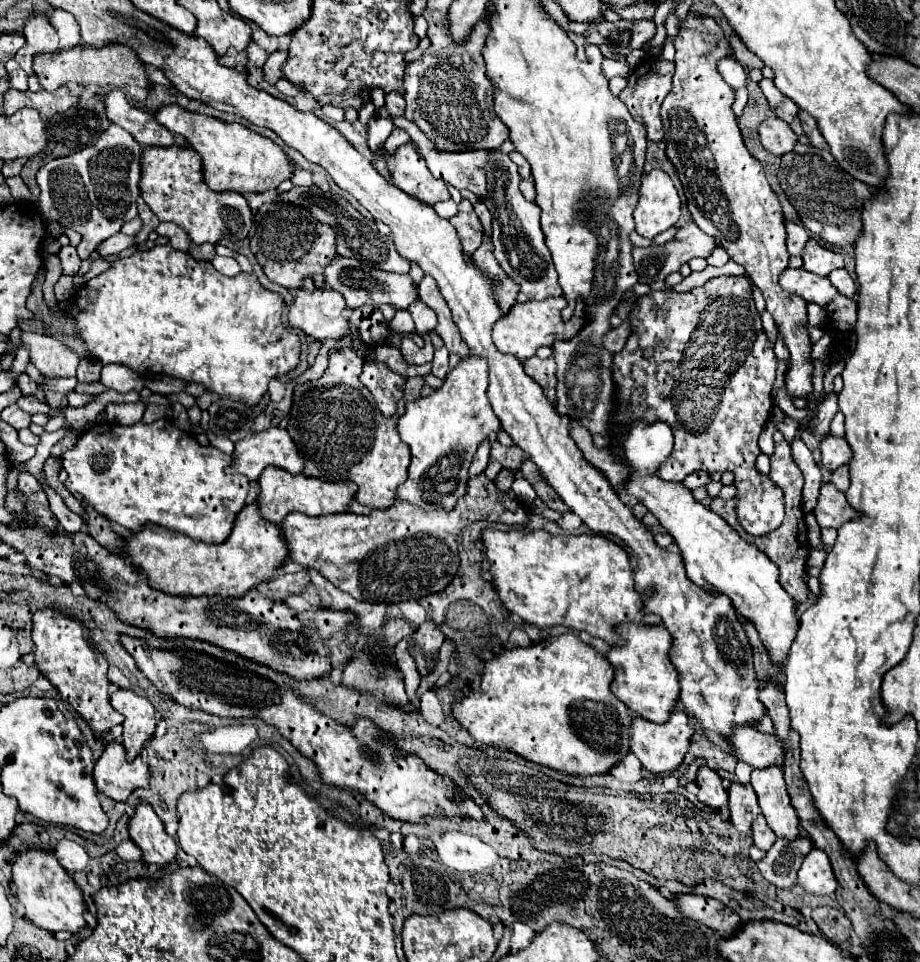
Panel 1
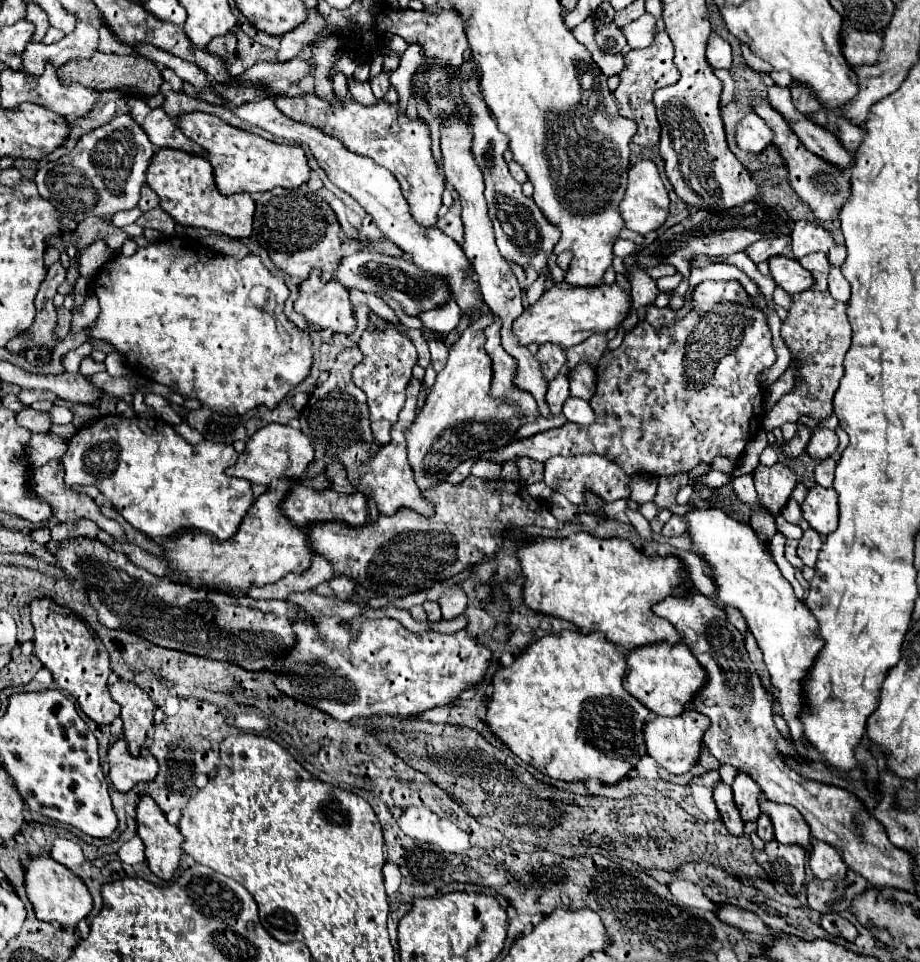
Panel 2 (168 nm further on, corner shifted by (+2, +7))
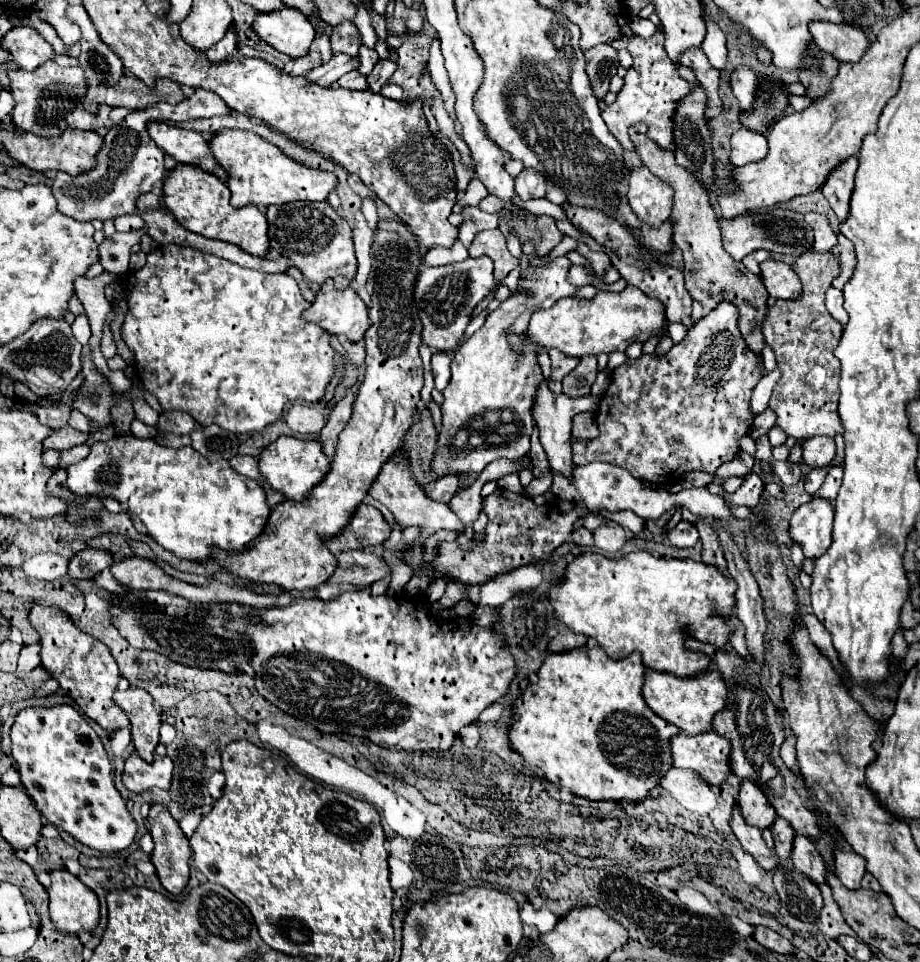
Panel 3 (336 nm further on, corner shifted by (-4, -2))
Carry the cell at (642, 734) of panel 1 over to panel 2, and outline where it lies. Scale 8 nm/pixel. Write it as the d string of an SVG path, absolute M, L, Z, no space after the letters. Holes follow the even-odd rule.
M685 711L679 717L657 717L655 721L645 725L645 743L647 743L647 751L649 755L667 771L675 773L675 775L683 775L687 773L701 757L701 749L703 749L703 733L709 727L709 719L703 717L697 711Z

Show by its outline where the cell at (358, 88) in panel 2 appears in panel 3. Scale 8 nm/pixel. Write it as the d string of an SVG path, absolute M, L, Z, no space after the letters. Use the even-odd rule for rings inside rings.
M357 70L341 76L341 78L339 78L339 86L349 88L349 90L369 90L369 84L365 82L365 76L359 74Z

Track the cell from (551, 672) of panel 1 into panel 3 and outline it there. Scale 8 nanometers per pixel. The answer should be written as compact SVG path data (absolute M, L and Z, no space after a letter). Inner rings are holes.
M577 648L577 652L553 652L553 656L549 656L549 660L545 660L545 664L539 668L537 672L537 682L529 684L515 700L513 708L513 724L509 726L509 742L511 748L529 764L535 766L537 770L541 770L541 774L545 776L545 780L549 780L551 784L557 784L561 788L569 788L573 794L587 798L587 800L629 800L629 802L641 802L649 796L649 792L659 784L661 776L671 768L671 752L669 752L669 740L679 732L677 726L673 726L671 722L659 718L643 700L641 696L641 686L643 686L643 678L645 678L645 666L641 662L639 654L629 654L623 660L613 660L605 654L603 648Z

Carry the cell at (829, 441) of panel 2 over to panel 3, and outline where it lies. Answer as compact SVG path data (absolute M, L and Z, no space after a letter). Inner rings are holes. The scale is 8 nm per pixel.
M815 436L803 440L803 462L811 468L827 468L835 458L835 440L829 436Z

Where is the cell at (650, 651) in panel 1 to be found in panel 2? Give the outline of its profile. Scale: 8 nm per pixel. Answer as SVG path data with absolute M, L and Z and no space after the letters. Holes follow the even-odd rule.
M649 645L635 649L627 655L627 675L623 687L641 701L649 711L661 717L677 717L685 711L685 705L695 699L695 695L707 683L707 673L695 655L683 645Z

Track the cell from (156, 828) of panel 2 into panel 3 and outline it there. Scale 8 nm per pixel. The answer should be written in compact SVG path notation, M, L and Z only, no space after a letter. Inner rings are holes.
M153 804L147 820L155 842L151 862L157 876L169 894L179 894L189 882L191 850L187 838L163 804Z

